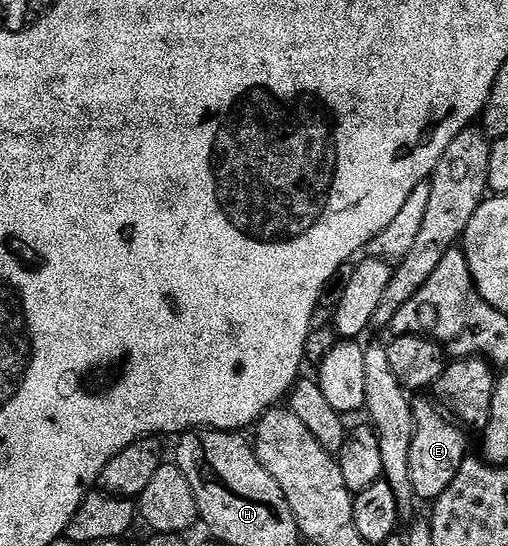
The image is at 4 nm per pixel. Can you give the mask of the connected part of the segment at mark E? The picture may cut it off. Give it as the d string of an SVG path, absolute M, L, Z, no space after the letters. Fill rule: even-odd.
M427 397L416 398L413 403L415 437L411 446L409 475L413 481L416 496L420 500L434 501L441 497L441 493L445 493L445 489L449 489L449 485L453 485L453 479L457 477L461 465L469 458L468 432L454 419L444 414L430 398L429 400L423 398Z

